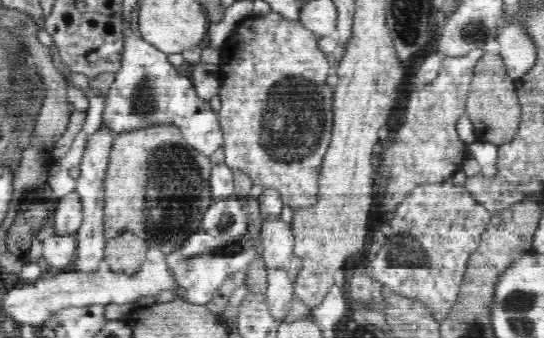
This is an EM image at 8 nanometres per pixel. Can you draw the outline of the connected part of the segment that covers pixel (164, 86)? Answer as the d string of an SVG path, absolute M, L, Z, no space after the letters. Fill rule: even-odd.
M125 22L122 26L122 65L119 72L115 73L114 81L106 95L102 125L112 137L115 137L115 135L139 131L141 128L153 127L157 124L178 127L184 140L207 158L210 158L217 149L222 147L224 133L220 128L219 114L215 114L209 101L205 101L196 93L196 86L191 79L177 73L177 67L167 60L166 53L141 37L134 22L132 25Z

